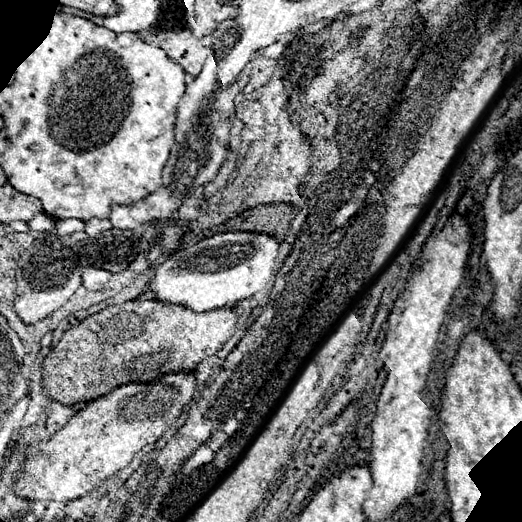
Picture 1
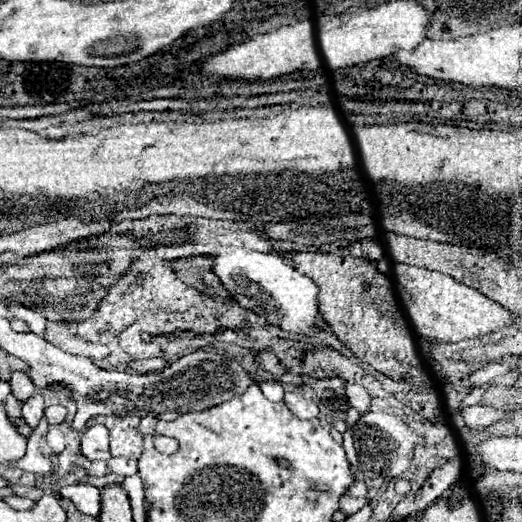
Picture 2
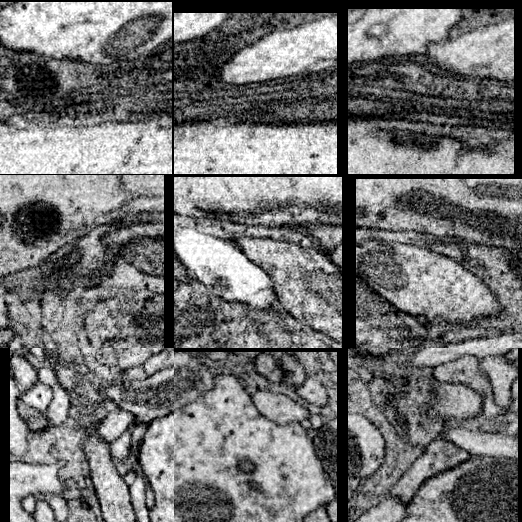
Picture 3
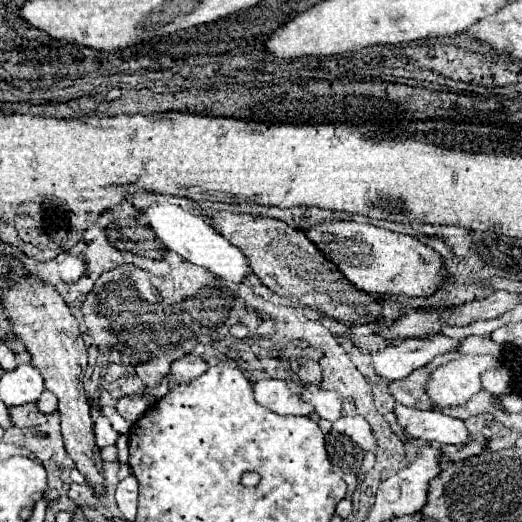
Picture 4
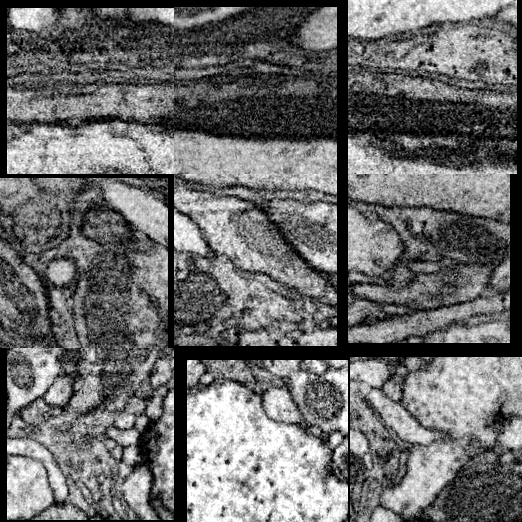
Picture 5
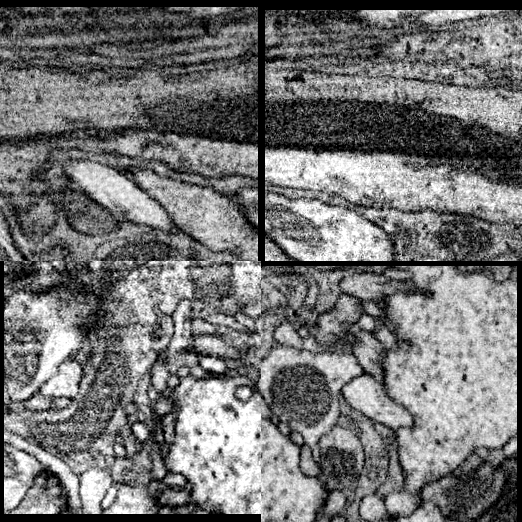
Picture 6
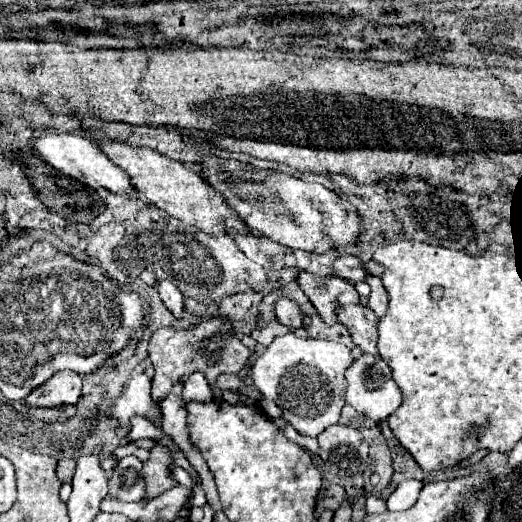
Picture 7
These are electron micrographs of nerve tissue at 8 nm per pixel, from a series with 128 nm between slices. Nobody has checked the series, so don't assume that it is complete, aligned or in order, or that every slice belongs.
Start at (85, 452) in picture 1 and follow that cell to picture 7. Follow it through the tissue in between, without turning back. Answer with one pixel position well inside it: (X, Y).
(311, 218)

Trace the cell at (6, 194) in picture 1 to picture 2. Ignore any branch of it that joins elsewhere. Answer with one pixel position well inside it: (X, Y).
(351, 506)

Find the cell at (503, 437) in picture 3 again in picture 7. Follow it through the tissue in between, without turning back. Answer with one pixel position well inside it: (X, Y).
(371, 389)

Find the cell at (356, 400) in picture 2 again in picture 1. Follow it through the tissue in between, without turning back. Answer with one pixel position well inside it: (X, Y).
(93, 280)

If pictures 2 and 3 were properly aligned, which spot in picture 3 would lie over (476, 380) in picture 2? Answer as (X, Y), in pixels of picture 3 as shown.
(488, 373)

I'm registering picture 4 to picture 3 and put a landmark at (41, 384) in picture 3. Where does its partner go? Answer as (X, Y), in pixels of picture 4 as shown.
(31, 384)

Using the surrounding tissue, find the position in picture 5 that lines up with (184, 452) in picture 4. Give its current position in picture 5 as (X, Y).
(197, 464)

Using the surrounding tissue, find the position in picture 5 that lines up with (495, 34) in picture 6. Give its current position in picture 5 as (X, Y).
(487, 24)

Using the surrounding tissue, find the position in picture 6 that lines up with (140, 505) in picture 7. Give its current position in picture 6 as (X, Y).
(144, 496)

